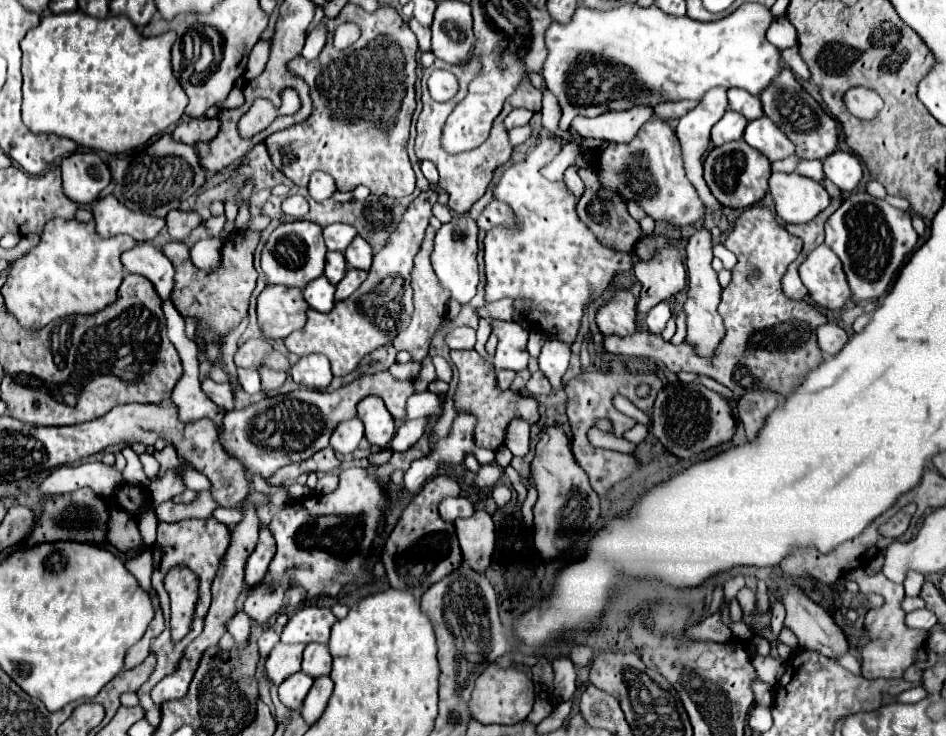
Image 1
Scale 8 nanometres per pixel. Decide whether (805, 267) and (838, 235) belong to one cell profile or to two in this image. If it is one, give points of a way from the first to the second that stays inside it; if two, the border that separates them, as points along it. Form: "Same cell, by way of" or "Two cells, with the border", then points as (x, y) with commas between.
Two cells, with the border (825, 243), (836, 253), (836, 256), (838, 256), (838, 258), (840, 258), (840, 260), (842, 261), (842, 266), (851, 292), (848, 304)

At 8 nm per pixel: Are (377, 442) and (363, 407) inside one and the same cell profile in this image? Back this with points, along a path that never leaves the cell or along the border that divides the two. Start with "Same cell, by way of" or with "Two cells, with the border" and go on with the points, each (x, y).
Same cell, by way of (372, 413)

